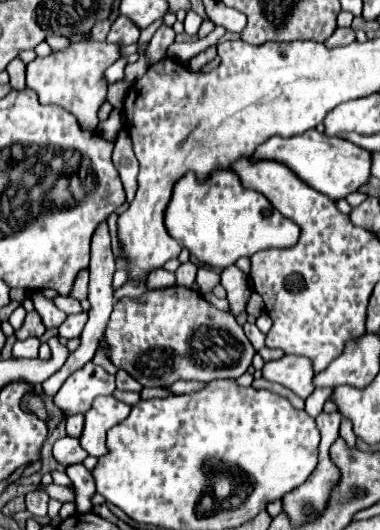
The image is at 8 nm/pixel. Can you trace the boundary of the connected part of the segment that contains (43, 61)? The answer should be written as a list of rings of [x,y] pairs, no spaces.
[[[76,41],[64,51],[54,51],[48,57],[36,57],[26,65],[26,87],[34,89],[40,103],[54,103],[78,119],[82,129],[94,131],[98,125],[98,107],[106,101],[106,83],[102,81],[104,71],[118,59],[118,45],[96,43],[96,41]]]

